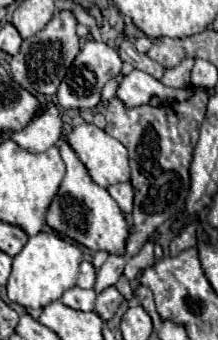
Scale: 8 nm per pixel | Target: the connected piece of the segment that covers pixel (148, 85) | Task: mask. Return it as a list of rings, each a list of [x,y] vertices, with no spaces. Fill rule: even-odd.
[[[134,69],[120,83],[116,97],[120,97],[128,107],[138,107],[148,103],[152,97],[158,97],[160,101],[180,101],[188,97],[188,91],[166,87],[162,81],[154,79],[152,75]]]

